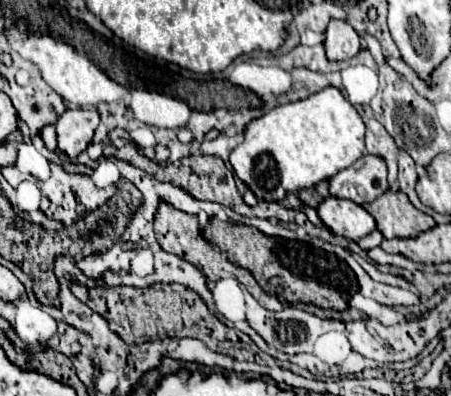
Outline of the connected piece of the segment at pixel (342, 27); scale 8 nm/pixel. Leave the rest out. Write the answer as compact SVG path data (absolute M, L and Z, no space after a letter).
M333 19L329 23L325 35L327 35L325 51L327 51L327 59L329 61L349 59L349 57L355 57L361 51L359 35L347 21Z

